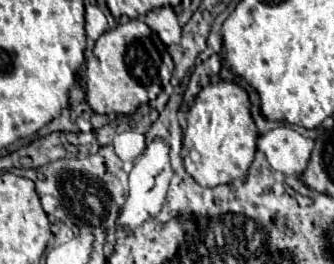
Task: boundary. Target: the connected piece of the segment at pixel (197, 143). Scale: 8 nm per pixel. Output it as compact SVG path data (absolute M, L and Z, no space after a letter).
M216 81L206 85L194 99L182 139L182 157L188 173L204 187L216 187L244 179L256 153L258 129L250 113L250 97L234 81Z

